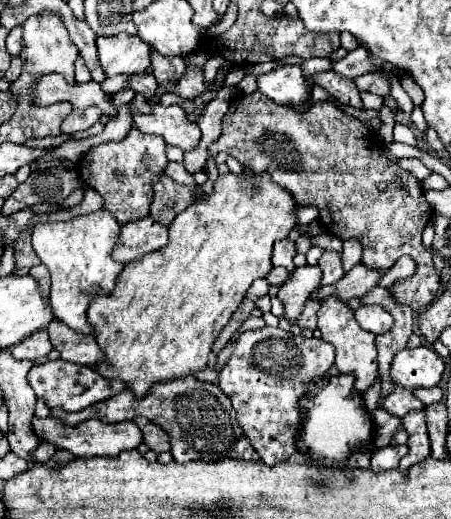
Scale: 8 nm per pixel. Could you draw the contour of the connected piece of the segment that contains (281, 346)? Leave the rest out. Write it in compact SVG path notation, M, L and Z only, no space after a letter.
M279 327L243 331L233 341L231 357L219 371L219 387L231 399L243 435L265 465L287 461L297 451L297 433L303 423L299 401L309 393L309 383L327 377L333 359L331 343L293 335Z

